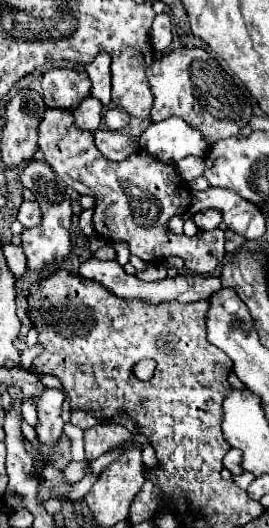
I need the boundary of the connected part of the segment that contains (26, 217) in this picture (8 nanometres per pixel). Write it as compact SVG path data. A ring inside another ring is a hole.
M23 201L23 205L19 207L19 221L23 227L35 227L39 225L41 221L41 211L39 211L39 205L33 201Z

